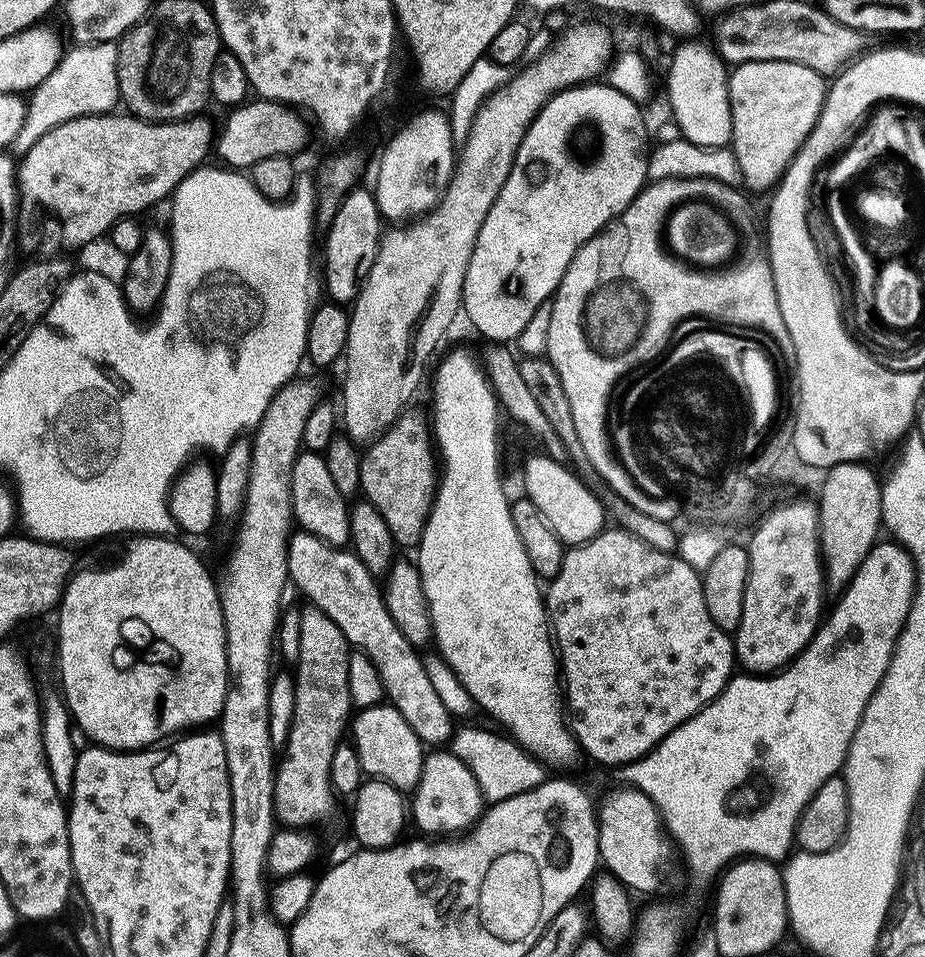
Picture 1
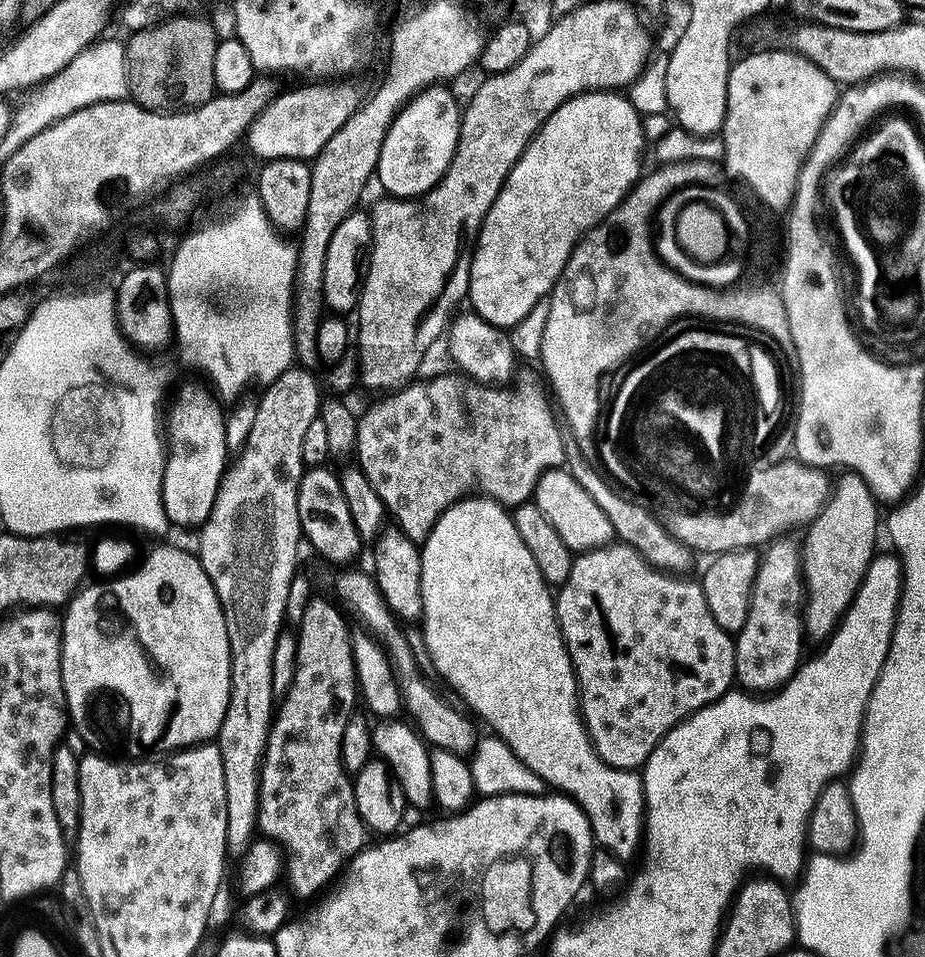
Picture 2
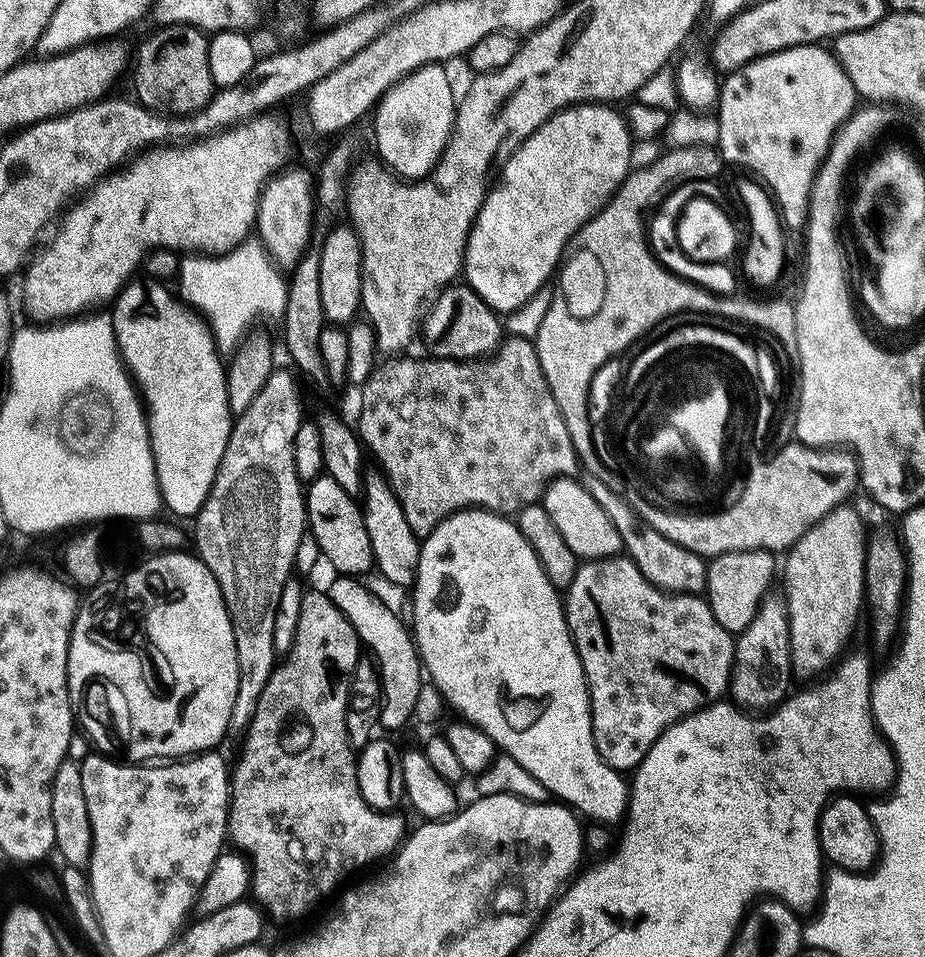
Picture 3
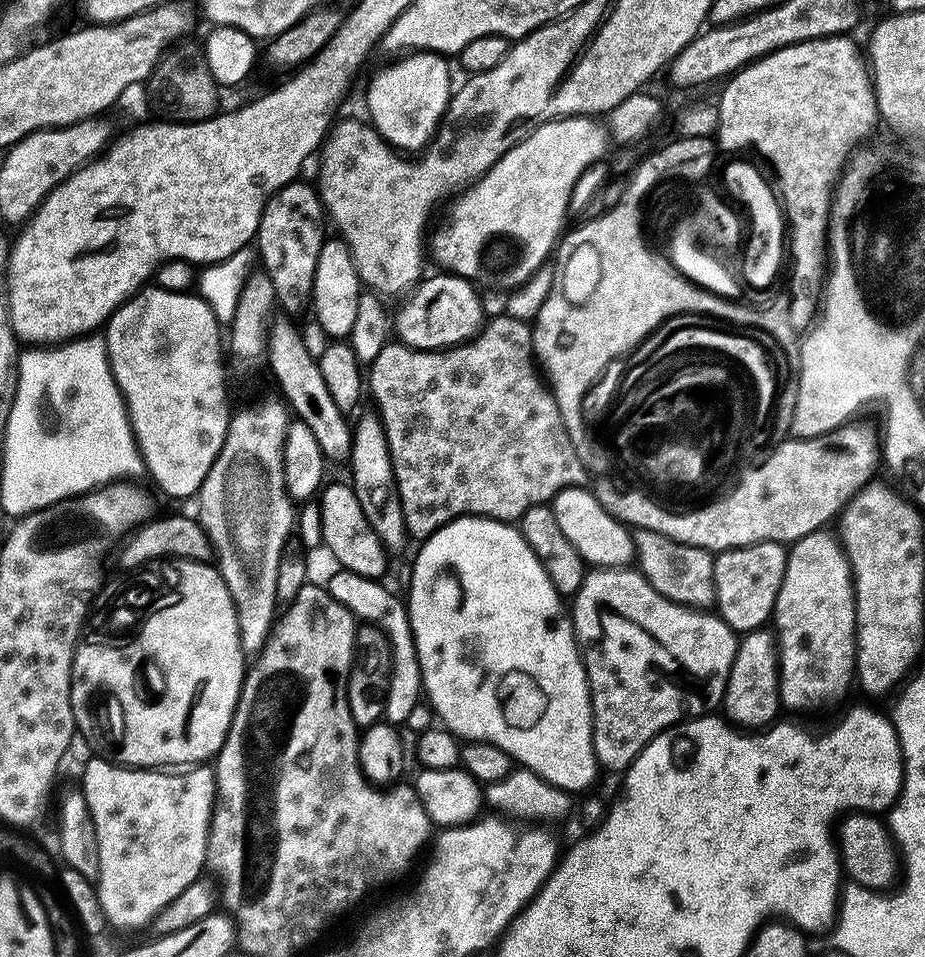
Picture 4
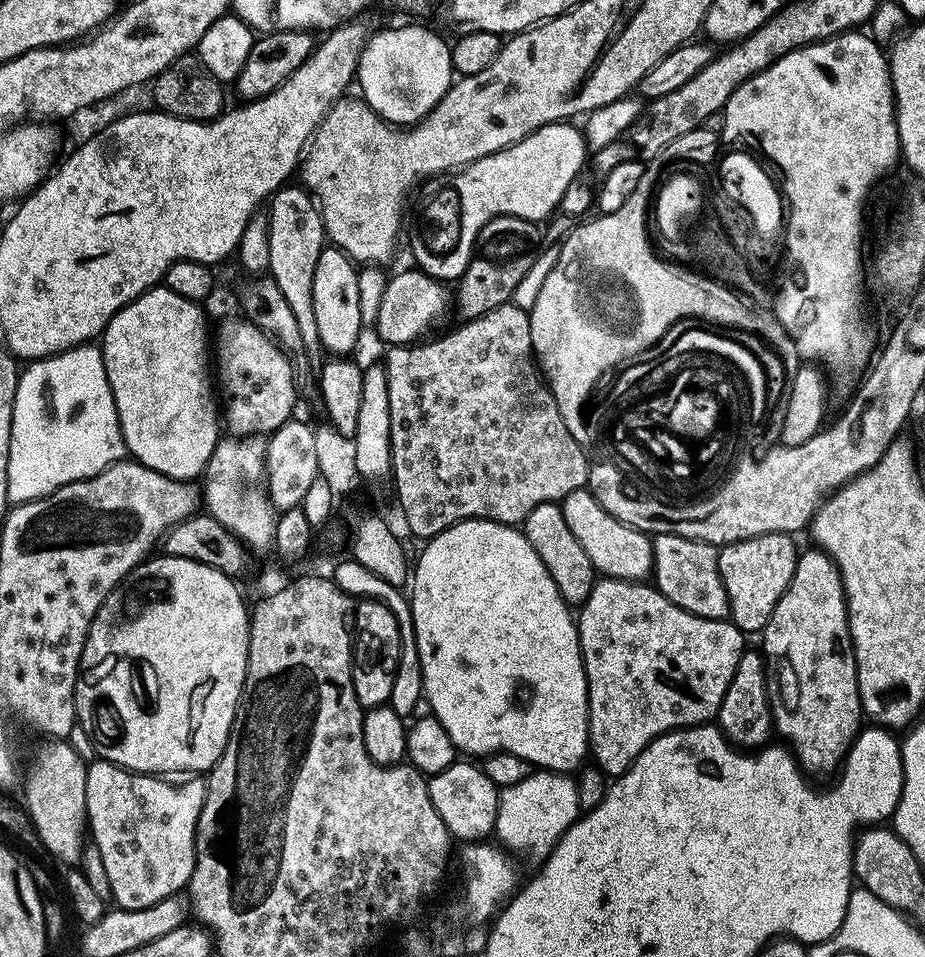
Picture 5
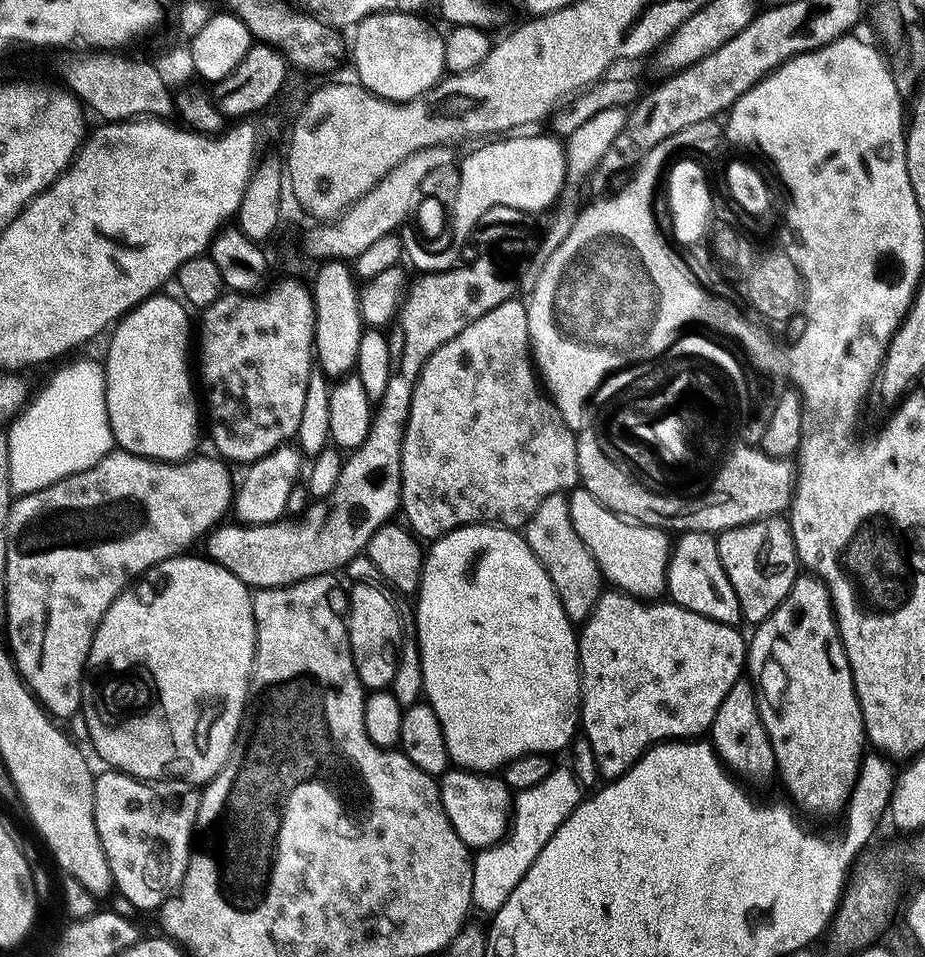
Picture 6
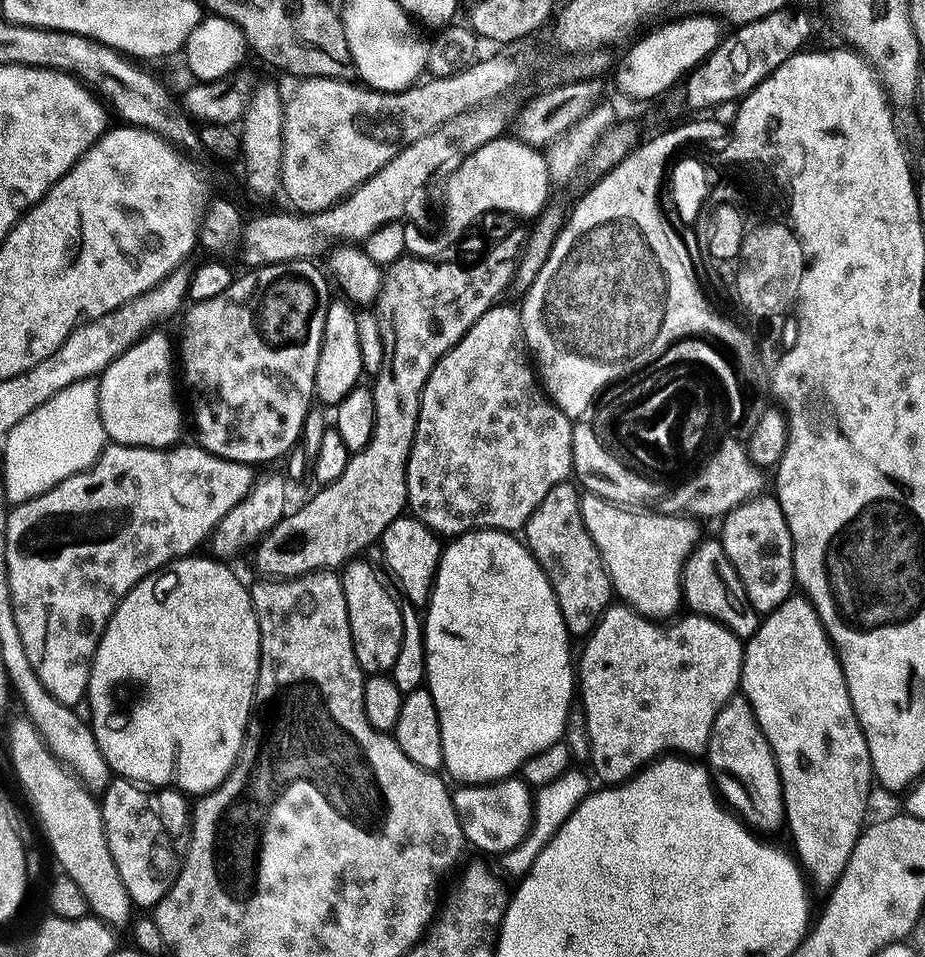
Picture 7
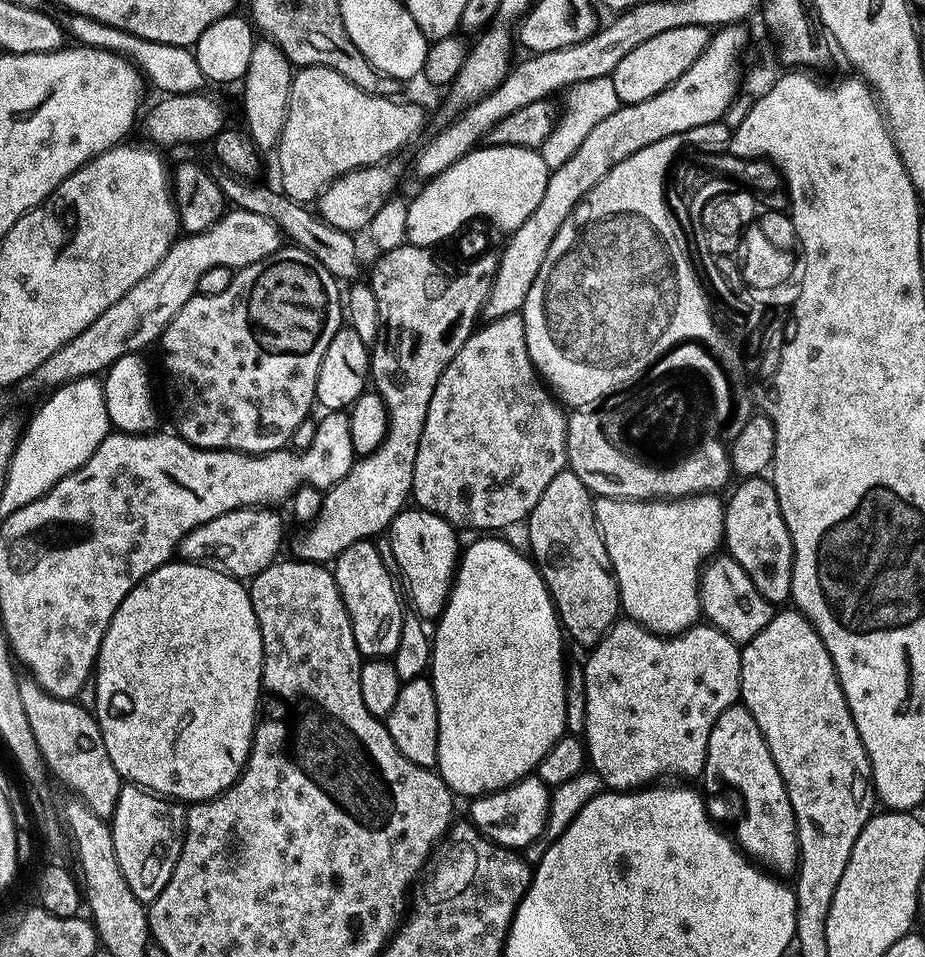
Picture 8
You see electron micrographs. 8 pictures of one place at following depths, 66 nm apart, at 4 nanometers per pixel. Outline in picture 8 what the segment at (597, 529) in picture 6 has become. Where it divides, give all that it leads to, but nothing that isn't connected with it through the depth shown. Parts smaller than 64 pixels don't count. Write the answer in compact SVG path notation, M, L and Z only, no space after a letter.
M701 494L689 496L682 500L596 500L596 521L602 530L602 538L606 542L606 550L610 554L612 572L620 587L620 607L623 615L633 624L640 624L643 628L650 629L657 636L678 636L682 632L688 632L697 627L702 620L702 609L700 606L700 577L709 560L713 559L725 547L724 543L724 509L726 507L723 499L716 494Z

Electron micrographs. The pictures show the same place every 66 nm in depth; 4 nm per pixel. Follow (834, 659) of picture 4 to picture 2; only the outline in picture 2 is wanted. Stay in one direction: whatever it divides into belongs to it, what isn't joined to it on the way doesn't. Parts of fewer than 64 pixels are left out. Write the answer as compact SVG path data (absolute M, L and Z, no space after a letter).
M844 474L835 483L834 491L827 504L820 511L819 516L812 521L807 529L808 537L802 543L802 563L804 566L804 586L806 589L806 607L804 610L804 631L807 639L828 641L844 620L850 610L866 574L870 570L873 560L877 559L876 539L882 536L881 505L870 490L865 480L855 474Z

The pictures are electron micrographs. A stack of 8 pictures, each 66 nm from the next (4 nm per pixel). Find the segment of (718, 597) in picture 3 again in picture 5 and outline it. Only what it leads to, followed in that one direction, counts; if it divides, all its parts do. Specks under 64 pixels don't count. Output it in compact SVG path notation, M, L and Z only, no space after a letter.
M775 532L720 548L720 573L730 598L730 620L738 631L762 634L770 618L774 618L778 602L782 602L786 590L790 590L790 582L794 582L794 574L802 555L801 549L796 549L792 540L795 539L787 532Z

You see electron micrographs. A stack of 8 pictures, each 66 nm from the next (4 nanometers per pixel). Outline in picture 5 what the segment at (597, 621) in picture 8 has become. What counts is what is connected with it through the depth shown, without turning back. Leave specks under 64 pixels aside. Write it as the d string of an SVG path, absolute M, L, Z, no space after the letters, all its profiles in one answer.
M560 504L538 506L538 510L524 520L522 531L530 546L534 546L538 558L542 558L542 566L546 566L550 578L554 578L554 586L558 586L564 601L570 606L584 605L598 583L598 573L586 550L582 550L582 542L574 538L574 530L570 530L566 522L563 507Z

